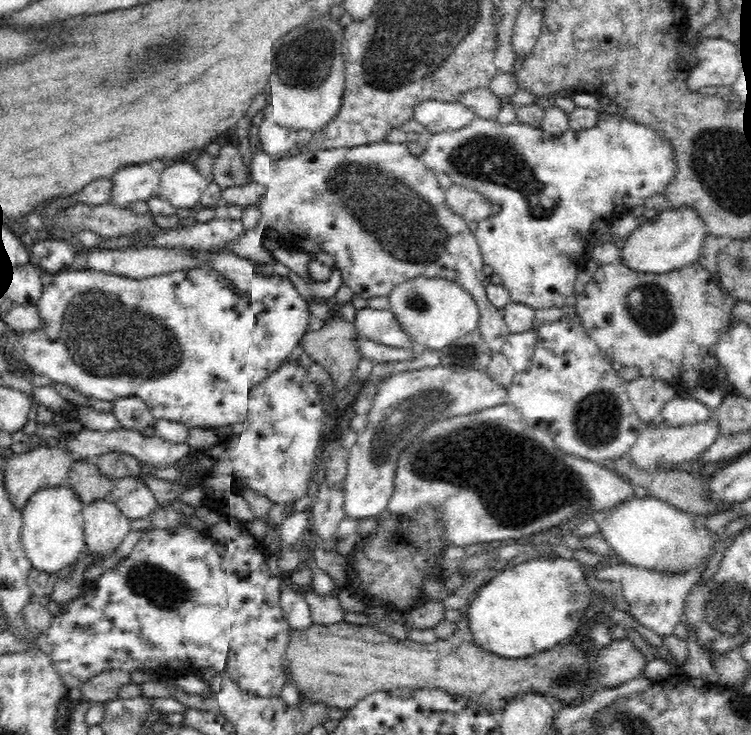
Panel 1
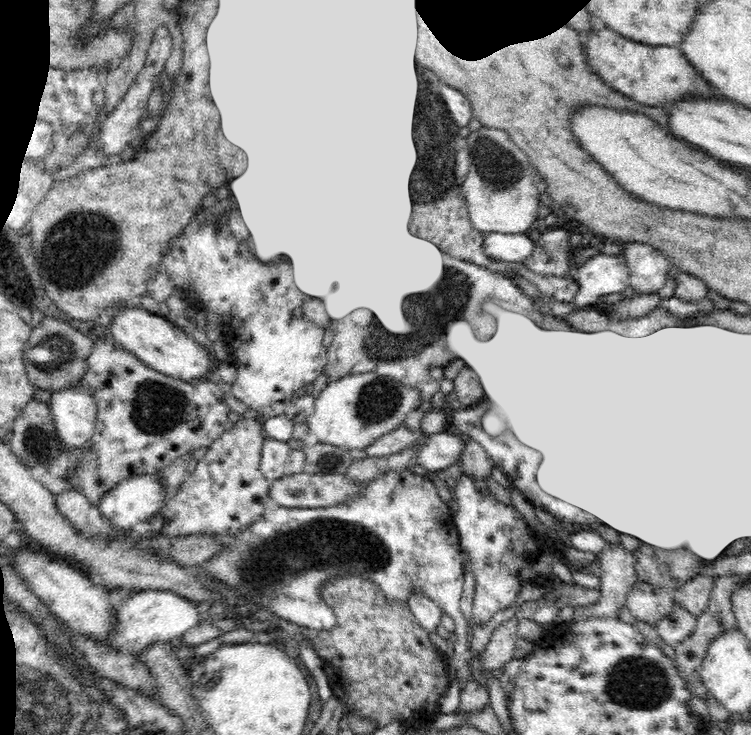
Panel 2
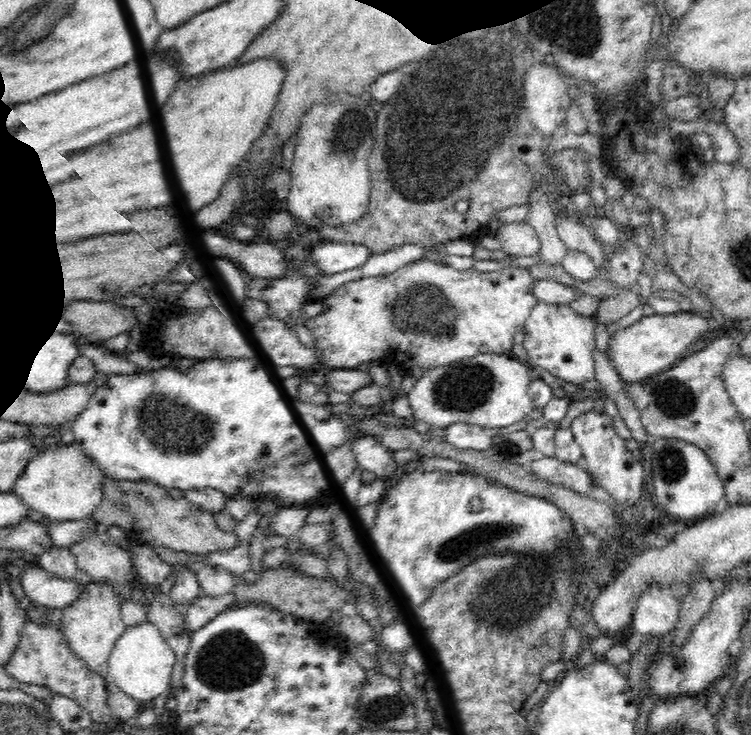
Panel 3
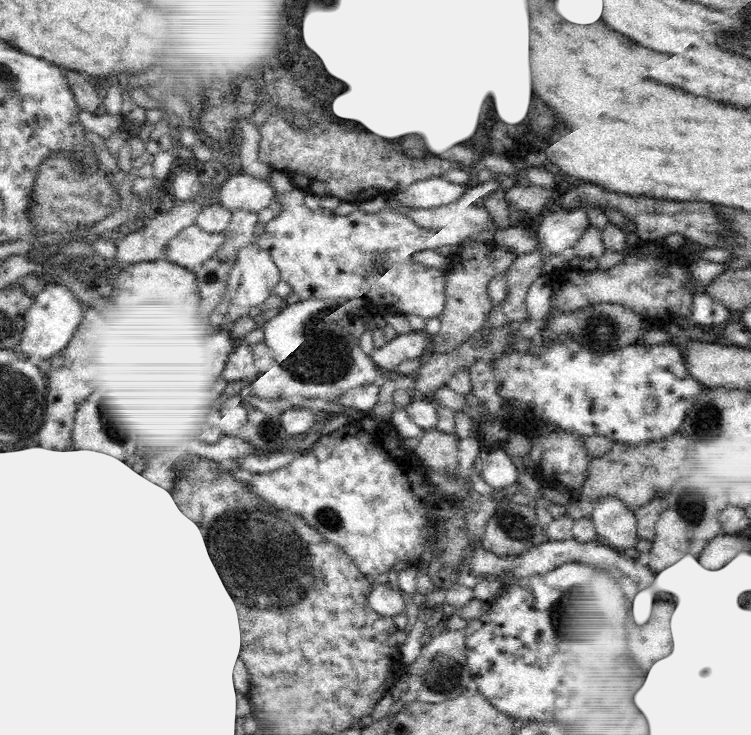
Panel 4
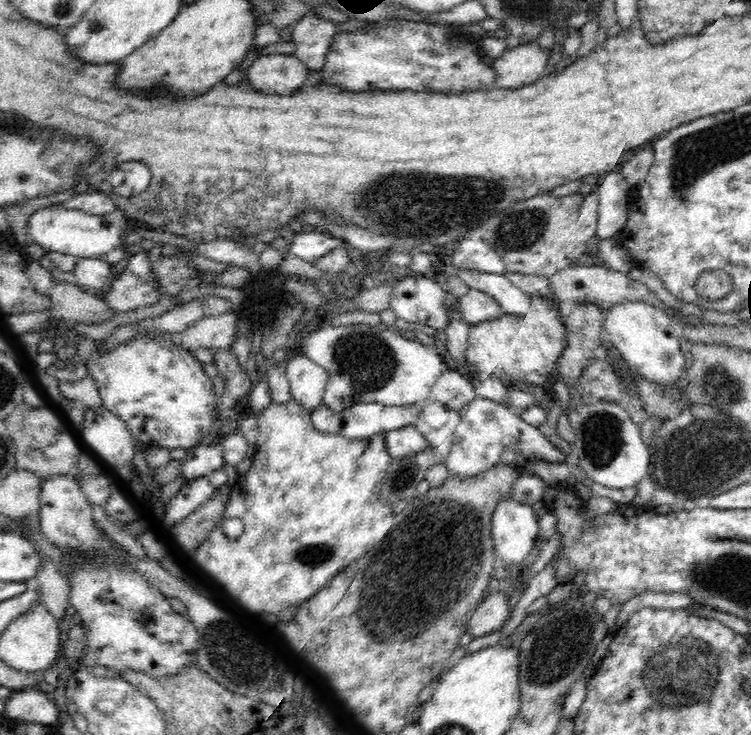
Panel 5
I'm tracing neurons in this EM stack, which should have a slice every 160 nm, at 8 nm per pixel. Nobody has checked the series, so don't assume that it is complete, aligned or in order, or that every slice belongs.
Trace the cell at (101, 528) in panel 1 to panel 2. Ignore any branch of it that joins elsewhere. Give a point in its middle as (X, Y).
(680, 625)

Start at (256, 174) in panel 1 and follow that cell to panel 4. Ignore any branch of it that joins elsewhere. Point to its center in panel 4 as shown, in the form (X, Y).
(432, 193)

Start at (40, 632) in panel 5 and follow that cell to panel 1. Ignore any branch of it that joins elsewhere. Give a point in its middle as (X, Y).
(53, 524)

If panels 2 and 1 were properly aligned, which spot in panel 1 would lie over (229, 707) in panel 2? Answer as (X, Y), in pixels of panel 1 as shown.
(553, 618)

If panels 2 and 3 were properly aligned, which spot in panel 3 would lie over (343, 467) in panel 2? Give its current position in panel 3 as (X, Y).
(500, 454)

